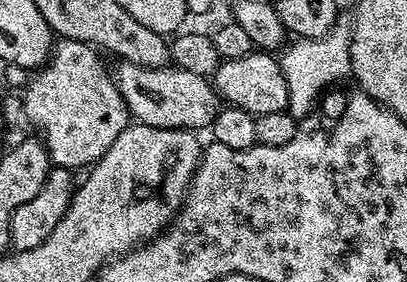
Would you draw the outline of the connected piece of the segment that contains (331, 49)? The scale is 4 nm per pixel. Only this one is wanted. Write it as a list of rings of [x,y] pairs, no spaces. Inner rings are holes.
[[[338,20],[332,31],[323,37],[307,37],[294,39],[281,50],[280,60],[284,79],[288,83],[288,112],[301,119],[313,113],[316,102],[334,85],[345,77],[351,76],[350,71],[350,30],[345,20]]]

